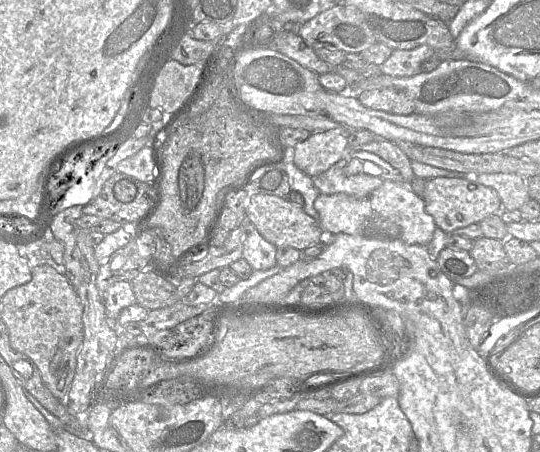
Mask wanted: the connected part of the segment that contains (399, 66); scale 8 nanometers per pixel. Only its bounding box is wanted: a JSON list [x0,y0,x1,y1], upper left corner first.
[380,45,434,77]

